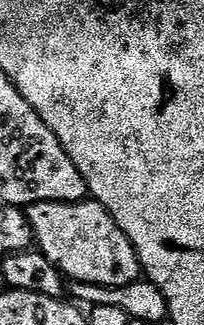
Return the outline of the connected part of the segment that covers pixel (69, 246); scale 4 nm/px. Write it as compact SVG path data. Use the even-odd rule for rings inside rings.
M93 199L77 201L76 203L64 203L63 201L41 201L29 206L25 215L30 221L34 232L37 248L53 265L62 272L63 278L71 282L79 281L85 285L103 285L104 287L124 287L139 280L144 270L128 235L120 231L116 219L112 219L110 212L101 203Z

